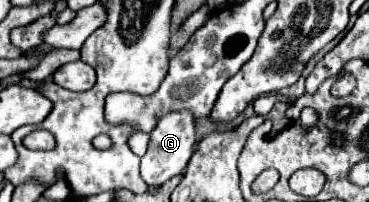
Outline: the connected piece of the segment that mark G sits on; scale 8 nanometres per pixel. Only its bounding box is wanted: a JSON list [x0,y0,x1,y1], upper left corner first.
[140,112,196,186]

